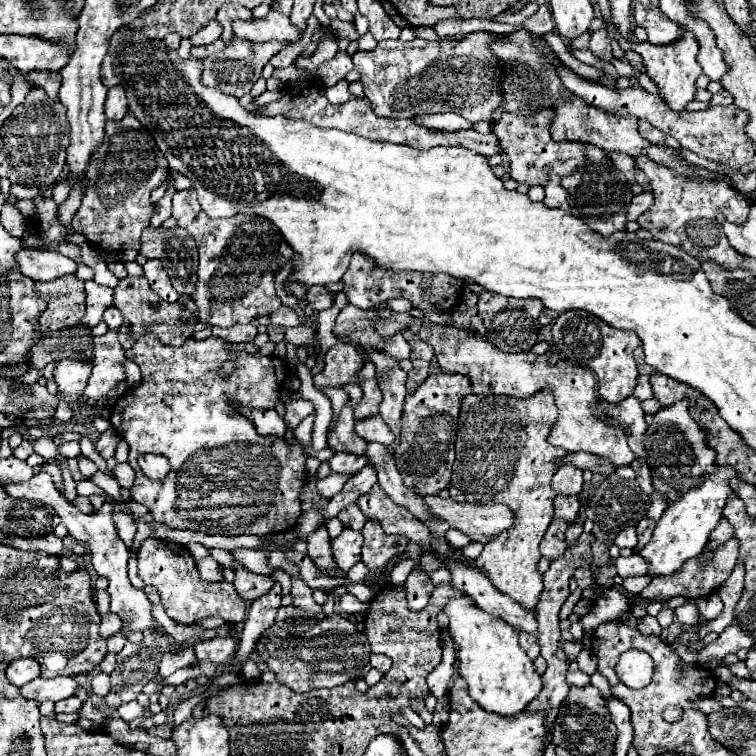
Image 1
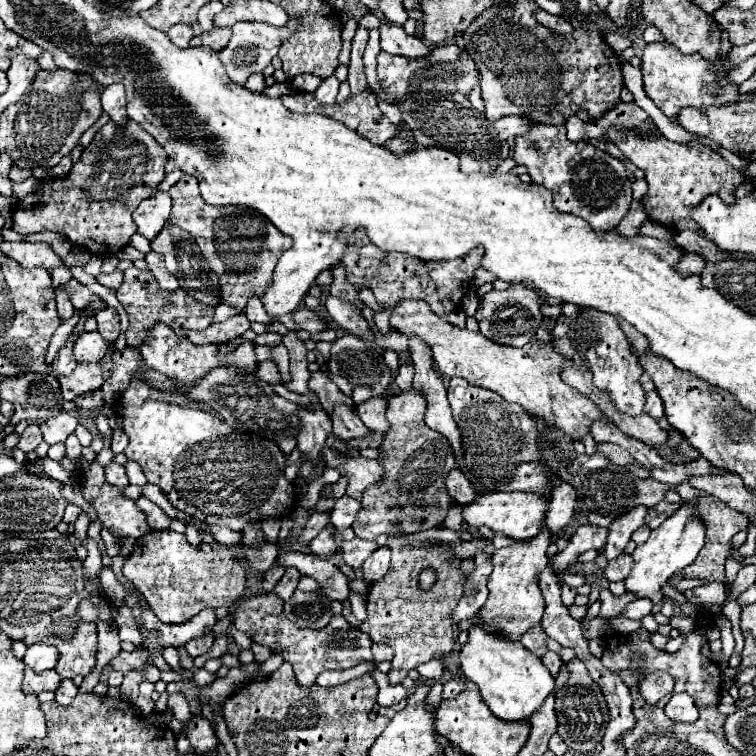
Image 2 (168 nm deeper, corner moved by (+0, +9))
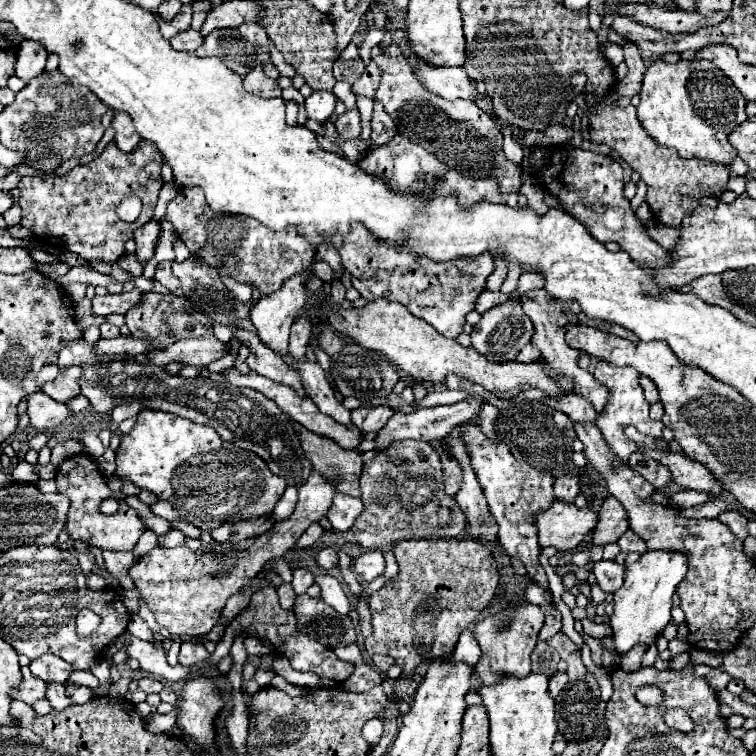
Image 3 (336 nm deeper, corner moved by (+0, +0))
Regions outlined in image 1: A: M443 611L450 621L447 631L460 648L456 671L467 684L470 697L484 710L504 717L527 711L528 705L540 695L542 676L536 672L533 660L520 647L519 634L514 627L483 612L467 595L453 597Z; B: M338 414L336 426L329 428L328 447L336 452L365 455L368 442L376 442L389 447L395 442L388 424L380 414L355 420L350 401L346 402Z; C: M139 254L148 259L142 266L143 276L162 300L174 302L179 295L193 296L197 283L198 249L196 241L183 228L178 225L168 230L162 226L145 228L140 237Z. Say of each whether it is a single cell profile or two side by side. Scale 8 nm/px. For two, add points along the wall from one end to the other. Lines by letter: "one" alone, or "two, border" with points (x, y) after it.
A: one
B: two, border (355, 420), (355, 433), (367, 442)
C: two, border (148, 259), (155, 258), (160, 261), (171, 285), (179, 294)

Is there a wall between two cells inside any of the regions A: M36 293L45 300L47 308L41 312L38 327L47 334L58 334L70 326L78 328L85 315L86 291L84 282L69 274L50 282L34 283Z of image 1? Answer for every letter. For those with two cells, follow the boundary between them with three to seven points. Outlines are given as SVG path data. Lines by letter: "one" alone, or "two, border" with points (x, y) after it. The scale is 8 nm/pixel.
A: one

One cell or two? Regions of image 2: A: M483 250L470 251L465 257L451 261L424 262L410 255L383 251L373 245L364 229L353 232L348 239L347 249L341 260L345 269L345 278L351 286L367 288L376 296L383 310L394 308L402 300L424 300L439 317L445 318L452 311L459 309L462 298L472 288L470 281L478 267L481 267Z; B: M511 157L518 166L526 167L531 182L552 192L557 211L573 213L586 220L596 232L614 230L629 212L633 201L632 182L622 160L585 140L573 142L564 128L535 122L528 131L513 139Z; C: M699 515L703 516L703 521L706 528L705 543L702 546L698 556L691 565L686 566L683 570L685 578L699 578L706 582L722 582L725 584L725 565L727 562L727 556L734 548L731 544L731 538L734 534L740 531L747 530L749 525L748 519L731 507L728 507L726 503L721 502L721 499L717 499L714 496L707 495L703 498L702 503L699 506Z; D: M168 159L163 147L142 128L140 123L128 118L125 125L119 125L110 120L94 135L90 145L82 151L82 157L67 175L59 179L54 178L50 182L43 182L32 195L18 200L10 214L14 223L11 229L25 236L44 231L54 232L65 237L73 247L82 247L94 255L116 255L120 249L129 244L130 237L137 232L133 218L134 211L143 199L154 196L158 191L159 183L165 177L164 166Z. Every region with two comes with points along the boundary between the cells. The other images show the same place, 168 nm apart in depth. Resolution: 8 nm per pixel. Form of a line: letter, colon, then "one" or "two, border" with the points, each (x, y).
A: one
B: one
C: one
D: one

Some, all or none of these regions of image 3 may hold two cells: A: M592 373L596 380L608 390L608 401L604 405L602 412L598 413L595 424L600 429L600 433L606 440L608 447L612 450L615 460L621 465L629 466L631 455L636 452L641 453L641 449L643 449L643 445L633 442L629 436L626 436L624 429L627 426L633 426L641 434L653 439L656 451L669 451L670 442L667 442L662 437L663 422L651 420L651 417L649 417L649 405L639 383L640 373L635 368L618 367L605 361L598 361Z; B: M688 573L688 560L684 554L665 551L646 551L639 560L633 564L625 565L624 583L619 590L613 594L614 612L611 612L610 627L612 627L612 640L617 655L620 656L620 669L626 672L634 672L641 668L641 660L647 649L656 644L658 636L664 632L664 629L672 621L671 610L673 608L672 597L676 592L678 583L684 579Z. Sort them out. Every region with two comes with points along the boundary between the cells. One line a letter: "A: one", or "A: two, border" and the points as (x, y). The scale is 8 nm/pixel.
A: one
B: two, border (646, 649), (638, 644), (620, 656)

